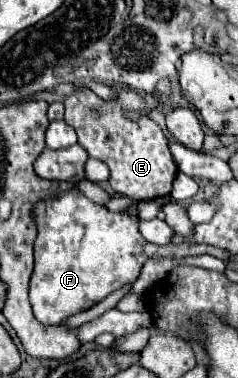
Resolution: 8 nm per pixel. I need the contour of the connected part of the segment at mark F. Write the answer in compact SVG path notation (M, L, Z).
M78 188L48 202L38 202L34 220L38 224L38 238L34 242L30 304L36 320L42 324L60 324L68 316L104 300L124 284L136 282L148 258L214 254L212 246L152 246L136 228L136 218L94 204Z

